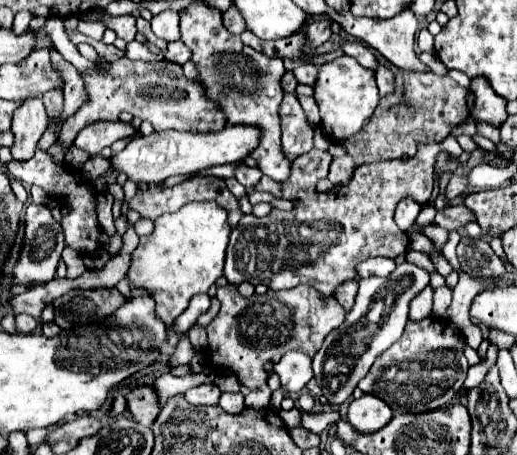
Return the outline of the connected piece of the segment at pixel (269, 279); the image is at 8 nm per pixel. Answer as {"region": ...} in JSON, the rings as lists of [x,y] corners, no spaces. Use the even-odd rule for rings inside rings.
{"region":[[[447,137],[441,143],[421,143],[417,145],[417,153],[415,157],[411,157],[409,161],[399,161],[399,159],[391,159],[391,161],[375,161],[375,163],[365,163],[361,167],[355,169],[351,181],[347,185],[336,186],[327,193],[317,193],[315,191],[315,183],[323,177],[327,177],[329,171],[329,163],[331,163],[331,155],[327,151],[319,151],[313,149],[305,155],[299,155],[293,161],[293,171],[291,177],[285,183],[273,183],[273,179],[263,177],[261,183],[257,183],[259,191],[269,191],[273,195],[283,195],[283,199],[301,199],[301,203],[297,207],[293,207],[291,213],[271,213],[267,217],[243,217],[241,223],[231,231],[231,241],[227,247],[227,257],[225,257],[225,277],[229,283],[241,283],[241,281],[251,281],[255,283],[263,283],[269,289],[293,289],[299,283],[301,285],[309,285],[313,289],[317,289],[323,297],[331,297],[333,291],[345,283],[355,279],[355,265],[361,263],[361,259],[367,257],[391,257],[395,259],[397,255],[401,255],[403,251],[407,251],[409,247],[409,237],[407,233],[403,233],[397,225],[395,225],[395,207],[401,199],[405,197],[415,197],[417,201],[427,201],[431,197],[433,191],[433,167],[437,161],[437,155],[441,151],[449,151],[455,157],[459,157],[463,153],[461,145],[457,143],[457,139]],[[297,223],[299,227],[299,235],[303,241],[303,247],[309,251],[309,255],[297,255]]]}

